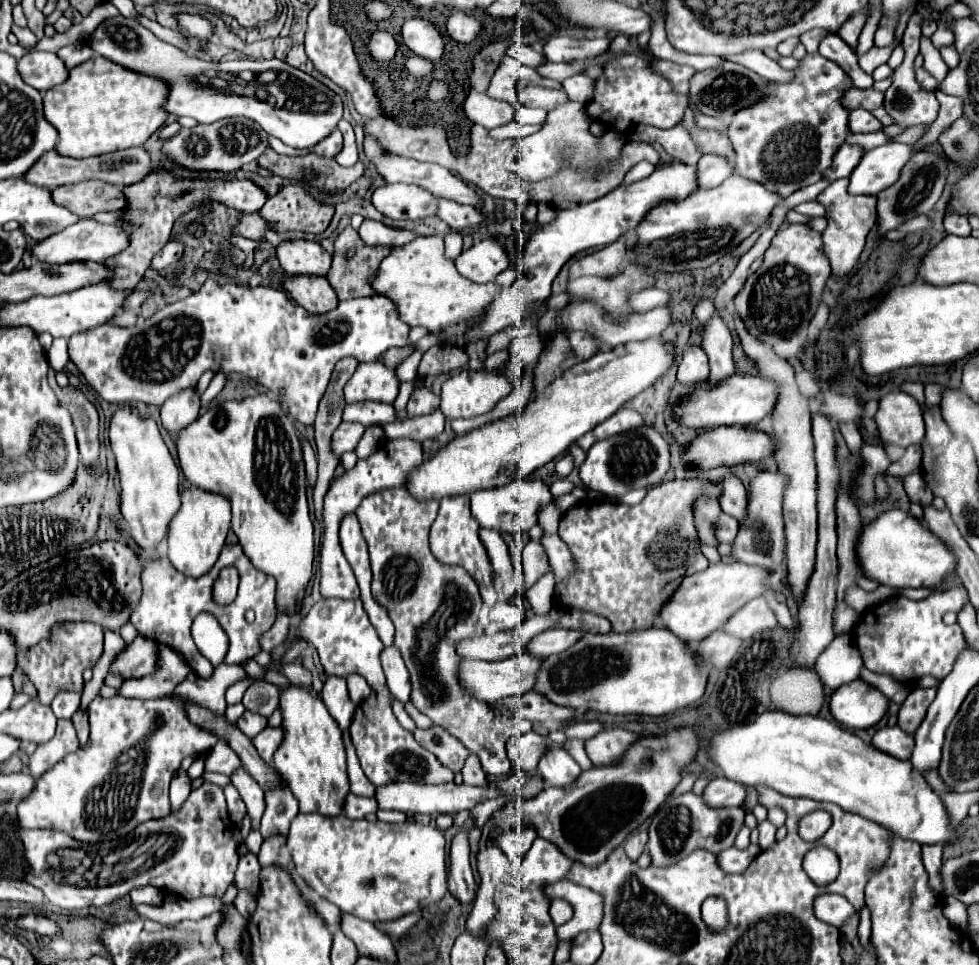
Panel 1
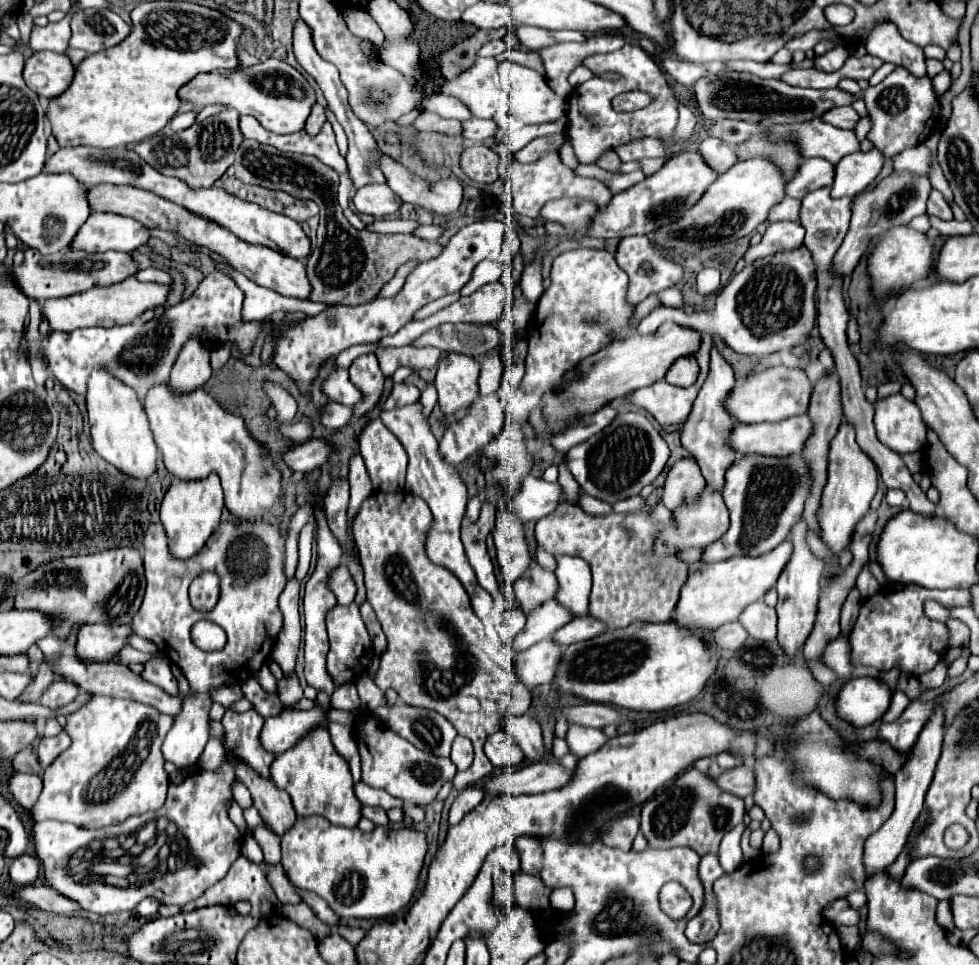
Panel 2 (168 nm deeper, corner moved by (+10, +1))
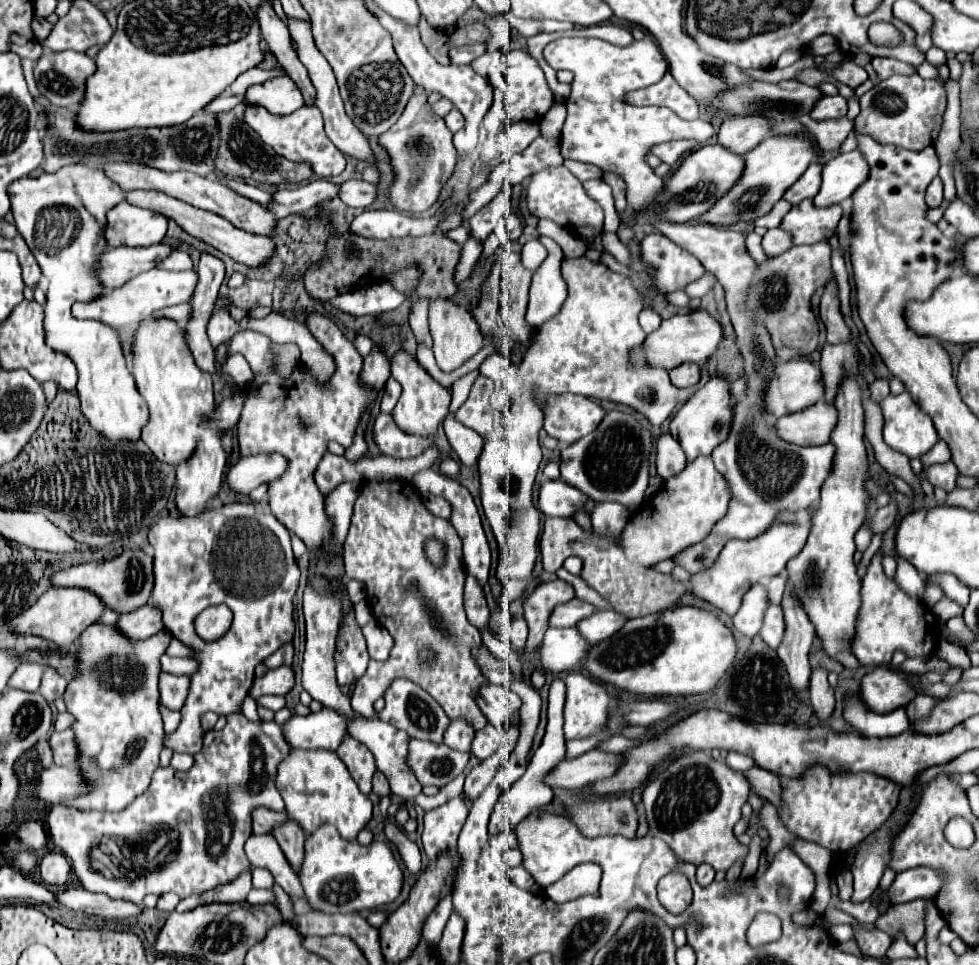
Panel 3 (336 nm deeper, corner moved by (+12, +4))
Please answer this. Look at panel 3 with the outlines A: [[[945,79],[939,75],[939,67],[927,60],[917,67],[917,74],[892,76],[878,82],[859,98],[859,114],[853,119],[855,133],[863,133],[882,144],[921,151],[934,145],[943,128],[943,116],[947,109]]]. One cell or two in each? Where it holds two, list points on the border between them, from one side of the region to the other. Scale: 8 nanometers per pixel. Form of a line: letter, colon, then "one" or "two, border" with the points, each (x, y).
A: two, border (916, 74), (923, 78), (939, 80), (943, 84)

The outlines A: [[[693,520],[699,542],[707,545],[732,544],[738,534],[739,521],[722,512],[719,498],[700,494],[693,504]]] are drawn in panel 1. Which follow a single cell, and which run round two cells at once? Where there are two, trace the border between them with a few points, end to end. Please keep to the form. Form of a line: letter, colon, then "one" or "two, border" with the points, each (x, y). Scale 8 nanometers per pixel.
A: two, border (721, 511), (715, 520), (713, 528), (713, 536), (719, 543)

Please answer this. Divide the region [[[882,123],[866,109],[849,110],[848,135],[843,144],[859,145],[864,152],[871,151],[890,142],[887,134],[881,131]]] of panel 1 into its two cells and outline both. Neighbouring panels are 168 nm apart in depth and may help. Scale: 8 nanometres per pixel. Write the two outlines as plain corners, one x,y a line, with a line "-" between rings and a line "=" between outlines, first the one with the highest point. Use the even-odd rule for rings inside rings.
866,109
849,110
848,130
850,133
873,133
883,129
882,123
872,115
872,112
=
875,131
873,133
850,133
846,137
846,140
843,141
843,144
849,145
859,145
864,152
871,151
885,145
890,142
890,139
887,137
887,134
882,131

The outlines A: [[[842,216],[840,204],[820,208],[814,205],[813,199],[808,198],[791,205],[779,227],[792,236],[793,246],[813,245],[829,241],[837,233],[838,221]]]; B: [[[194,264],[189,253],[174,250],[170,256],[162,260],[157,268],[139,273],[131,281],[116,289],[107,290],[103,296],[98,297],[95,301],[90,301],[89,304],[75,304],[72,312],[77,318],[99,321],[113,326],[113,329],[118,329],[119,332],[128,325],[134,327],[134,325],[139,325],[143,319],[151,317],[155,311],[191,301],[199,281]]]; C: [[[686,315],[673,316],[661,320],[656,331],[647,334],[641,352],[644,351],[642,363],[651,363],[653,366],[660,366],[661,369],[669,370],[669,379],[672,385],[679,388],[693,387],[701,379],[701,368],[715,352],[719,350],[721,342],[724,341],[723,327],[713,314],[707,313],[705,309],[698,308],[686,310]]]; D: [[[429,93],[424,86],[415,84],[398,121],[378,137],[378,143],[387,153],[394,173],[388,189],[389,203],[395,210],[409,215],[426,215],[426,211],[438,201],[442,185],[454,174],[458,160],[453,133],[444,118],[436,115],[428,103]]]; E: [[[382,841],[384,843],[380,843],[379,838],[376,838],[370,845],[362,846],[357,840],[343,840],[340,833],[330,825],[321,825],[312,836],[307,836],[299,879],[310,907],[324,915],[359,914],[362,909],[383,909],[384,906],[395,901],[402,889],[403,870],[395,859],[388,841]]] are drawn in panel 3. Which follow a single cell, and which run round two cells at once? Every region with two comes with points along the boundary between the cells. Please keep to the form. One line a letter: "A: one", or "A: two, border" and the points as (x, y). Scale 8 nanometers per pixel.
A: one
B: two, border (158, 267), (168, 270), (193, 268)
C: two, border (702, 365), (695, 362), (684, 362), (669, 370)
D: one
E: one

